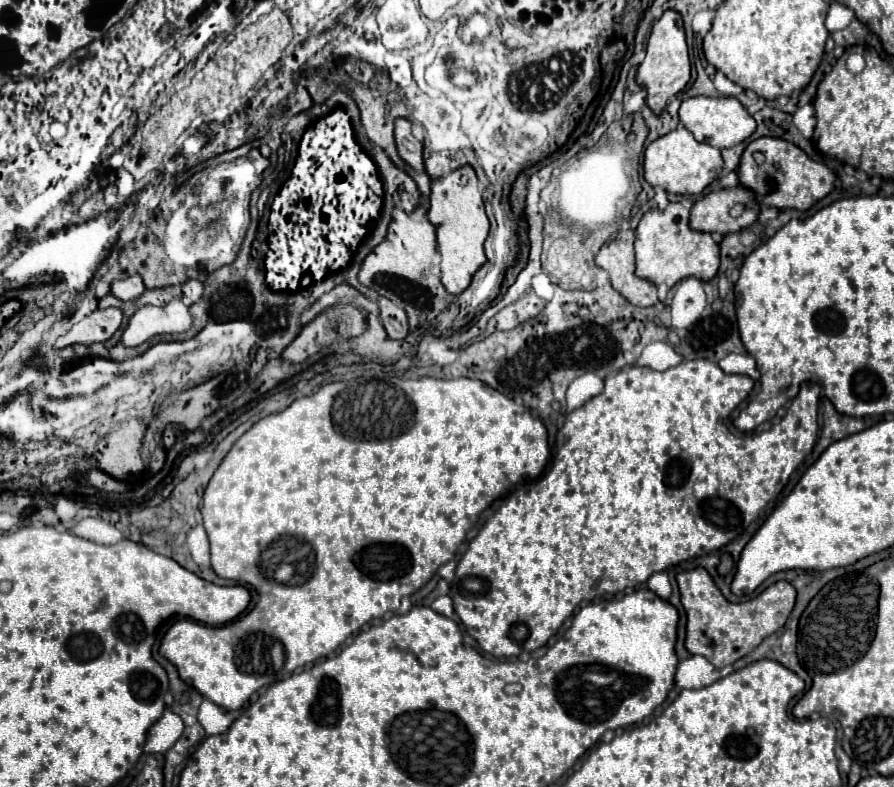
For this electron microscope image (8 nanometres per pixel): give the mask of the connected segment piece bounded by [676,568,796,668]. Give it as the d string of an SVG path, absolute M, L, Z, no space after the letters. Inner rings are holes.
M704 568L680 572L676 580L682 596L682 606L688 616L686 648L690 654L704 656L716 668L720 668L722 664L734 664L736 660L752 652L764 638L778 632L786 624L796 602L794 586L784 580L772 584L756 598L742 604L728 602Z

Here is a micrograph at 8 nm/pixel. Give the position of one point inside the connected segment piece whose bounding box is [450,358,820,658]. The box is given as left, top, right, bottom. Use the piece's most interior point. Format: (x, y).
(646, 474)

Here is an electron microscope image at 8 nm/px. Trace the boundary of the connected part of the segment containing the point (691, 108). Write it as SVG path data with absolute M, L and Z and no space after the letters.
M706 96L688 98L680 104L678 114L680 114L680 122L688 128L688 132L692 132L692 136L696 140L712 144L714 148L720 148L720 150L722 148L732 148L732 146L744 142L756 130L754 118L732 96L724 96L724 98L706 98Z

